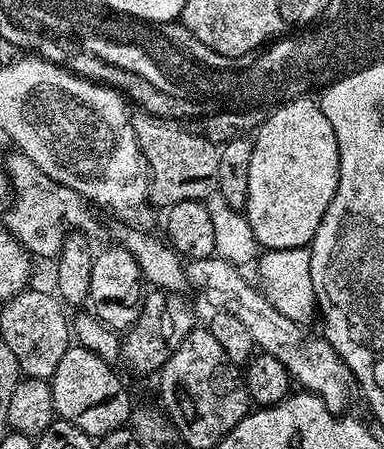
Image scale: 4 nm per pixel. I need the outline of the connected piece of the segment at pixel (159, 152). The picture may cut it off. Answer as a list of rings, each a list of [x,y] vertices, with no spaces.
[[[144,112],[136,113],[131,124],[135,129],[135,139],[139,141],[139,151],[147,161],[147,197],[156,207],[166,208],[181,200],[203,200],[216,189],[219,155],[216,143],[202,133],[186,130],[183,127],[186,125],[178,121]]]

